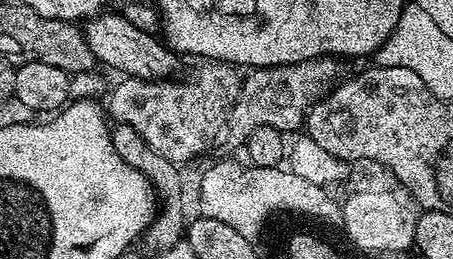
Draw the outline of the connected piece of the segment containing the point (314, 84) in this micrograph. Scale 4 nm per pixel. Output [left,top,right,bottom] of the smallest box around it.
[226,58,348,145]

